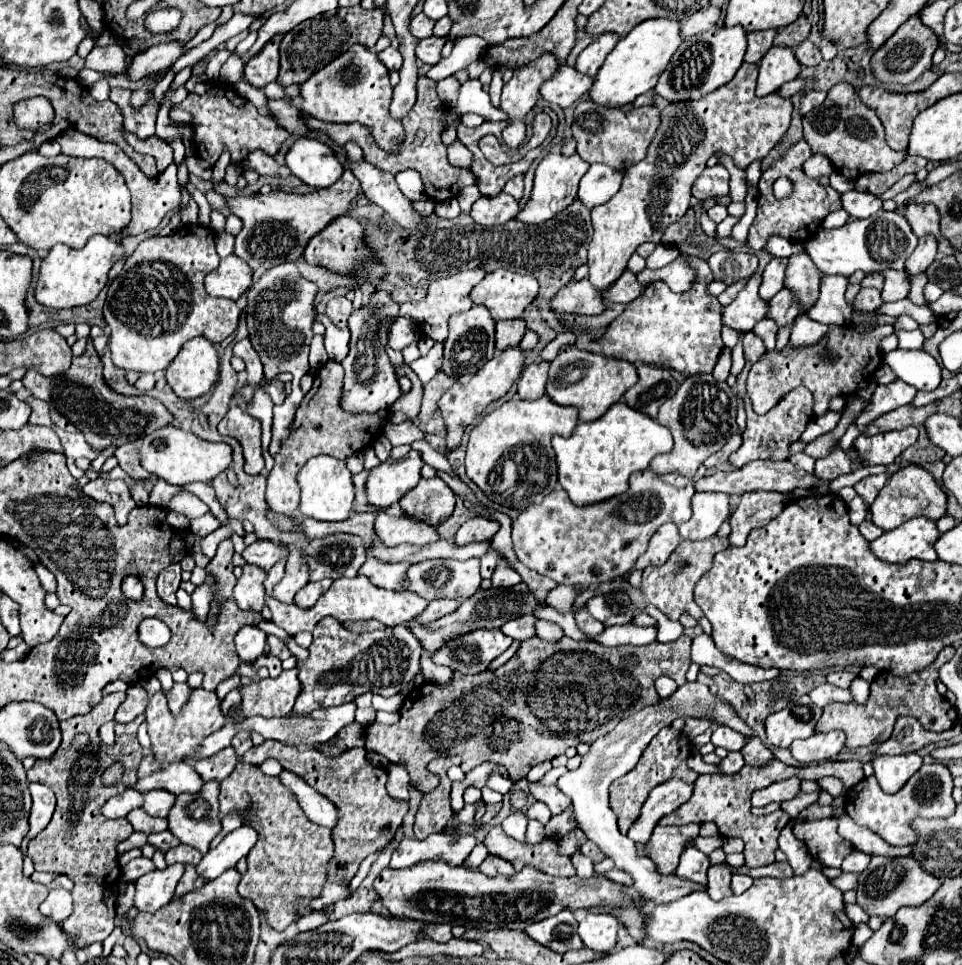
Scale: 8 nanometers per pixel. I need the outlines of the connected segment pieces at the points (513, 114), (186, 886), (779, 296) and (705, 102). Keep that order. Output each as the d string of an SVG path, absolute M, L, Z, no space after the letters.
M542 55L536 59L536 63L530 63L528 67L520 67L514 71L514 77L504 85L502 89L502 111L510 117L512 125L504 129L502 141L510 149L518 149L524 141L524 117L538 101L538 89L540 85L550 79L558 69L556 59L552 55Z
M192 865L192 867L186 867L186 873L184 873L182 879L178 881L178 887L176 887L174 899L186 895L188 891L196 891L196 889L200 889L202 883L204 883L204 879L200 879L200 877L196 875L196 867L194 867L194 865Z
M780 291L776 293L770 303L768 303L768 313L766 317L770 317L772 321L776 321L778 327L786 327L790 325L796 317L798 317L798 307L796 303L792 303L792 295L788 295L788 291Z
M744 63L734 79L712 95L692 103L670 103L662 111L662 125L648 155L624 171L620 191L608 203L592 209L594 235L588 249L588 279L600 297L604 297L612 281L618 281L628 259L642 243L660 243L664 229L686 213L692 197L690 187L714 151L728 153L740 169L746 169L752 161L764 159L784 137L790 125L792 103L778 93L756 97L756 77L758 65Z

